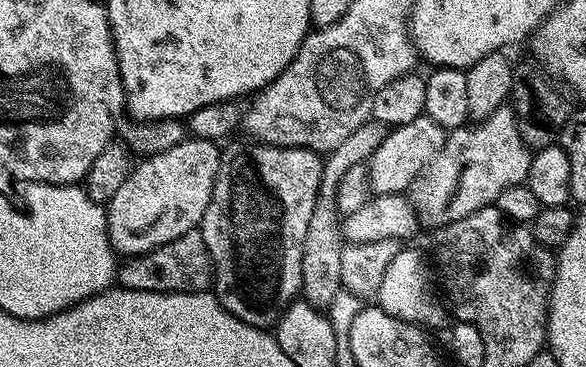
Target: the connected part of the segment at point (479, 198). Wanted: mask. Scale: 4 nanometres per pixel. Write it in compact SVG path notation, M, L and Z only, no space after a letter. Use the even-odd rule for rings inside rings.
M505 105L475 125L449 130L442 149L418 173L406 194L425 228L443 227L451 219L461 219L478 209L493 206L502 189L524 183L532 157L533 152L520 135L515 111Z

